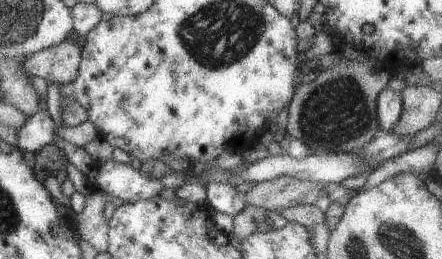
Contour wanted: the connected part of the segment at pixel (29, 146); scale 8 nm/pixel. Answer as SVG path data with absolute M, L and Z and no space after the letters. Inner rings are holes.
M39 110L34 116L28 117L24 126L18 128L18 148L22 151L34 152L55 140L56 125L47 110Z

